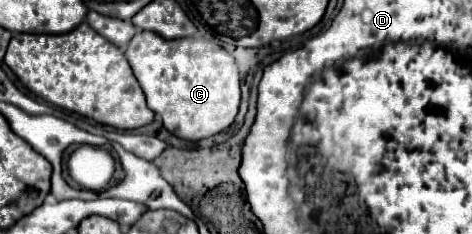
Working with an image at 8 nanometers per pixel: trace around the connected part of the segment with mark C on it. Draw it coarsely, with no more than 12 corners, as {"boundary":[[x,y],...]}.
{"boundary":[[135,33],[125,57],[173,135],[239,111],[239,69],[203,37]]}

